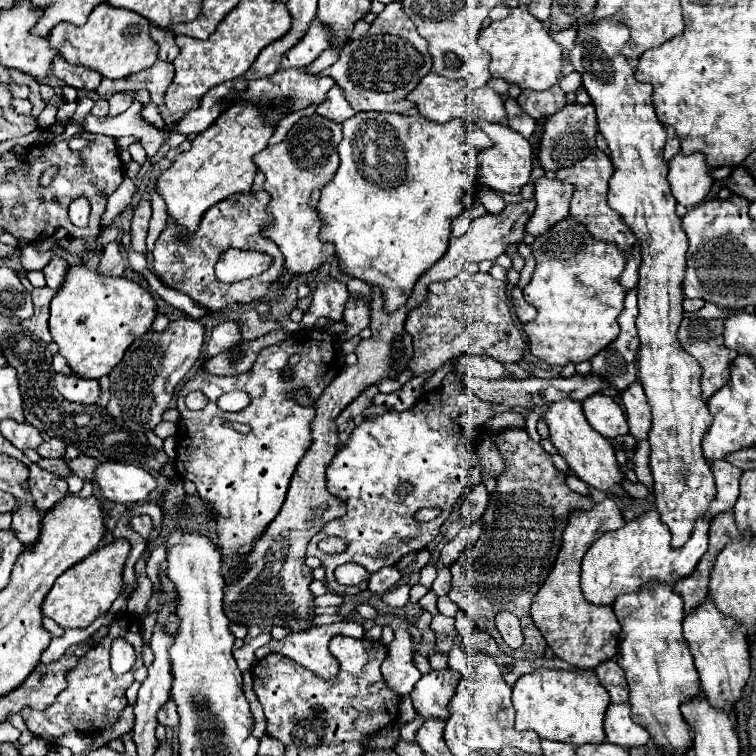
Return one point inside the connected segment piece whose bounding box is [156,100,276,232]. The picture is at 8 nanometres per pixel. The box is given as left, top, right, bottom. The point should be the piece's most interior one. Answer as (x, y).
(219, 164)

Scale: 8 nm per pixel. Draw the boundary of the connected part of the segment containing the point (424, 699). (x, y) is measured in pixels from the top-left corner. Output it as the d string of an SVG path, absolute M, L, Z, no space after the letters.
M446 668L442 672L430 670L424 674L410 694L416 712L424 718L448 718L450 714L446 706L454 694L458 678L458 672L452 668Z

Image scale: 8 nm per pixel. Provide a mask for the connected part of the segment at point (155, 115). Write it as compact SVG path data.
M148 104L142 108L141 114L143 119L150 122L150 124L154 124L154 126L158 126L158 128L164 126L164 120L162 120L162 116L160 116L157 107Z

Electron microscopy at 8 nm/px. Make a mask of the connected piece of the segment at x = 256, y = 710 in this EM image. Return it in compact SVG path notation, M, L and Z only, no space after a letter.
M246 670L244 672L244 694L250 702L250 712L252 712L252 718L254 718L254 736L256 738L262 738L264 732L266 732L266 718L264 718L264 712L262 712L262 706L258 704L258 698L252 690L252 672Z

